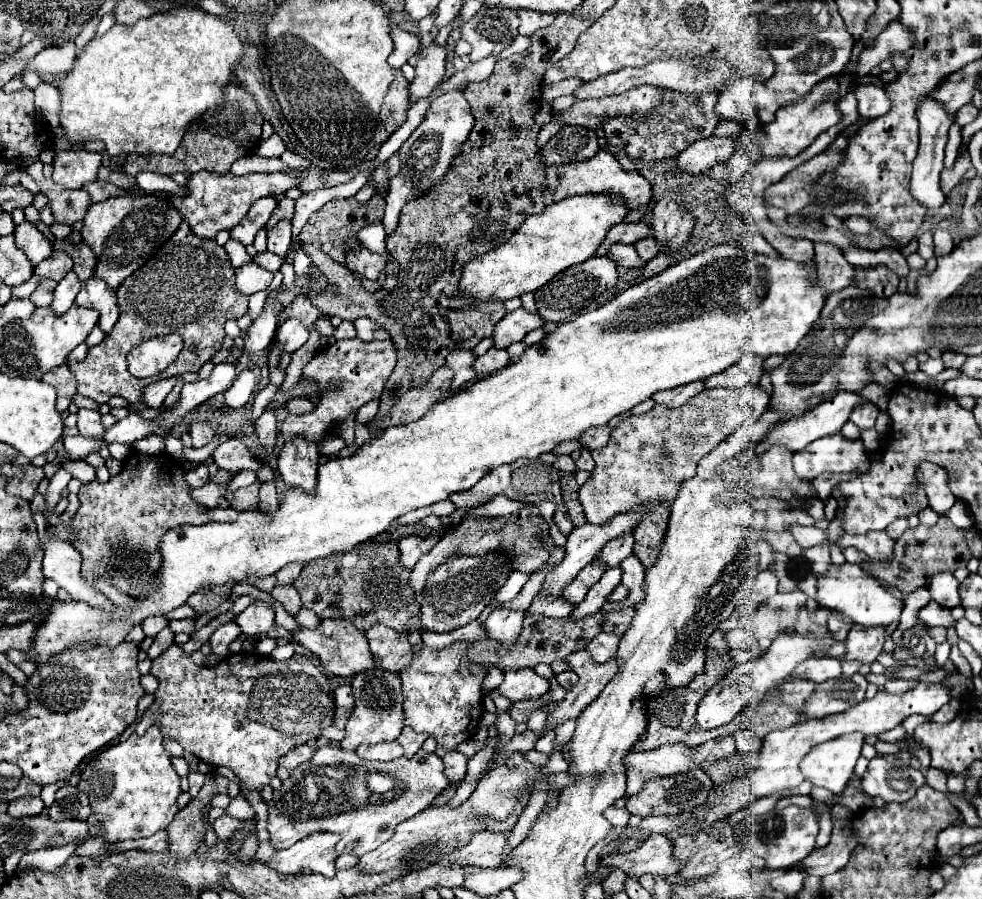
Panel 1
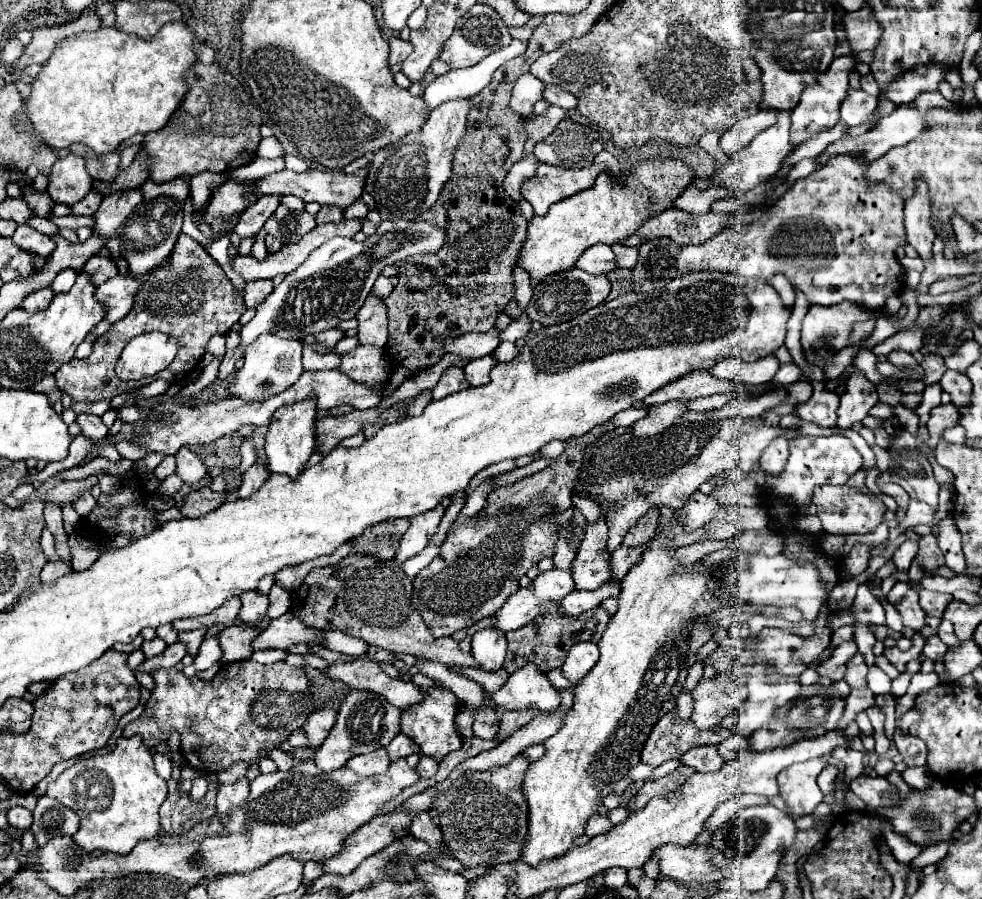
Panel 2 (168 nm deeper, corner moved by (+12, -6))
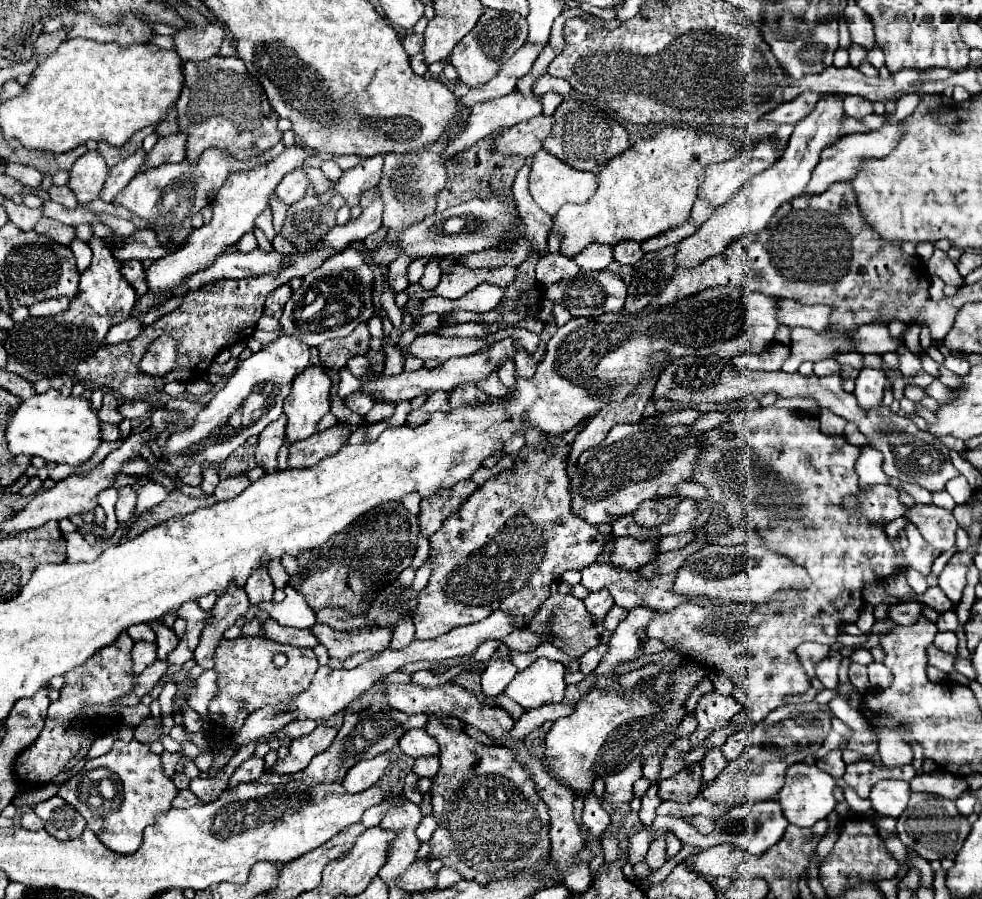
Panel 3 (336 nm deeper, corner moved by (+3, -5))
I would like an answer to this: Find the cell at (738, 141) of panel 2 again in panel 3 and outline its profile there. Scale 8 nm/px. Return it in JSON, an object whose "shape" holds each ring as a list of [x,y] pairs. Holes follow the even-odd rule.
{"shape":[[[803,92],[797,98],[793,98],[787,104],[781,104],[777,110],[771,110],[763,116],[765,122],[769,124],[795,124],[797,120],[801,120],[805,114],[809,114],[809,110],[813,110],[813,106],[817,104],[817,98],[821,98],[821,94],[815,92]]]}

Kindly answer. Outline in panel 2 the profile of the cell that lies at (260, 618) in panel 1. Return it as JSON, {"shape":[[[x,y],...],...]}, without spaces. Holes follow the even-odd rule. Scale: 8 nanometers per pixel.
{"shape":[[[246,591],[244,595],[240,595],[242,599],[242,609],[240,609],[240,619],[248,625],[256,625],[262,621],[262,617],[266,615],[266,607],[268,607],[268,597],[258,593],[258,591]]]}

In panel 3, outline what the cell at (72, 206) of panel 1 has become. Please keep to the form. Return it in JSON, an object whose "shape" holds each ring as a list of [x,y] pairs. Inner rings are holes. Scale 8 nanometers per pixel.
{"shape":[[[139,148],[137,154],[121,160],[117,166],[111,168],[111,172],[109,172],[107,180],[105,180],[105,186],[103,186],[101,194],[99,194],[99,198],[101,198],[103,202],[113,202],[113,198],[129,184],[129,180],[131,180],[131,178],[137,174],[137,170],[141,168],[141,164],[143,164],[143,160],[145,160],[145,154],[147,154],[147,152]]]}

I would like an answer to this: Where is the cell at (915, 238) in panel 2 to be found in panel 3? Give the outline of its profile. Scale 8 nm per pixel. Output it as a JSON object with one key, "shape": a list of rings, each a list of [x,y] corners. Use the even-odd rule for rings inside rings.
{"shape":[[[935,248],[933,256],[929,258],[929,262],[927,262],[927,270],[929,270],[929,274],[939,276],[945,284],[951,284],[951,286],[959,286],[961,280],[963,280],[961,274],[957,272],[955,264],[949,260],[947,252],[941,252],[939,248]]]}

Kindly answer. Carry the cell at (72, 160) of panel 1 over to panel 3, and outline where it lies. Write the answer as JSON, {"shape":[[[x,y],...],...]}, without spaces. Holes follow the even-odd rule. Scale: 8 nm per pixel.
{"shape":[[[87,152],[75,160],[67,186],[73,190],[79,204],[87,204],[97,198],[107,174],[109,168],[105,166],[105,160],[97,152]]]}

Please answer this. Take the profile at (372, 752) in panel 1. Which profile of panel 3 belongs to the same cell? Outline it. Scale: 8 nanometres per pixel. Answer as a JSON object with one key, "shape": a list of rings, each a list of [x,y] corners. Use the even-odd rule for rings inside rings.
{"shape":[[[379,754],[371,760],[361,760],[347,772],[347,776],[343,778],[343,786],[351,794],[367,790],[369,786],[373,786],[375,782],[381,780],[381,776],[387,772],[389,766],[391,766],[389,754]]]}

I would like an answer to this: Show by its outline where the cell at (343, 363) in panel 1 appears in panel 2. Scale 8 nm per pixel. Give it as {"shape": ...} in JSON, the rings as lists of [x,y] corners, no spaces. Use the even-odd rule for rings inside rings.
{"shape":[[[360,345],[348,355],[342,355],[340,371],[358,383],[378,385],[388,379],[388,375],[392,373],[392,367],[386,361],[384,349]]]}

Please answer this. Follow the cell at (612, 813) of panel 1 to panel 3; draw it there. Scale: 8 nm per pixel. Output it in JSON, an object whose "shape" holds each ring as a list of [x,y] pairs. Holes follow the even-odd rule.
{"shape":[[[591,794],[585,802],[585,808],[583,808],[583,824],[589,828],[589,832],[593,836],[601,836],[601,832],[609,826],[611,818],[609,814],[601,808],[601,804],[597,802],[597,798]]]}

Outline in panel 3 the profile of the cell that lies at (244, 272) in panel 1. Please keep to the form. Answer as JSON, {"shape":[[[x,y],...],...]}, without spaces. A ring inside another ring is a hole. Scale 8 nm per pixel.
{"shape":[[[283,284],[279,286],[277,290],[273,290],[267,300],[265,300],[265,314],[273,316],[273,318],[279,318],[281,316],[281,306],[285,306],[285,302],[289,300],[289,294],[291,294],[291,286]]]}

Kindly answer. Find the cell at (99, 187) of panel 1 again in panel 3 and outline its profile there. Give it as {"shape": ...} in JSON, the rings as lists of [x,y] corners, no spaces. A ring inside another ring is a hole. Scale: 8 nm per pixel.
{"shape":[[[171,134],[171,136],[159,138],[153,150],[147,152],[145,164],[141,166],[139,172],[145,172],[169,162],[183,162],[183,160],[185,160],[185,138],[181,138],[181,134]]]}

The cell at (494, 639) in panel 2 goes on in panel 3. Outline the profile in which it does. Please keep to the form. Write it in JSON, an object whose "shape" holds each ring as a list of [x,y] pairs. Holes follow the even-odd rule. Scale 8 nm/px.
{"shape":[[[493,654],[493,658],[487,662],[487,668],[481,674],[483,694],[485,696],[501,694],[515,674],[517,674],[517,668],[513,664],[503,660],[499,654]]]}

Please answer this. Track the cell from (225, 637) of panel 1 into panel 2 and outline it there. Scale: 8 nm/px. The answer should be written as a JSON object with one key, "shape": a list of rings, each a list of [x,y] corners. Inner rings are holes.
{"shape":[[[244,623],[242,625],[232,625],[224,631],[220,631],[218,637],[220,637],[220,647],[224,651],[224,661],[250,659],[252,653],[254,653],[252,641],[262,631],[264,631],[262,627],[244,627]]]}

